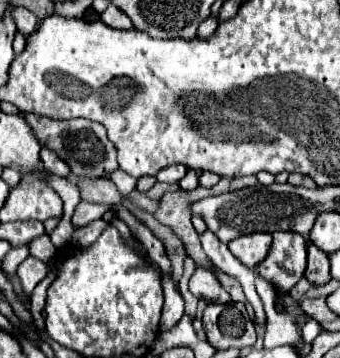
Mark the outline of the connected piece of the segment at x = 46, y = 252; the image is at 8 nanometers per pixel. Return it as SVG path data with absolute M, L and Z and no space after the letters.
M43 235L43 237L37 237L35 241L31 241L29 249L31 249L31 255L41 261L49 261L53 257L53 243L51 243L49 235Z

